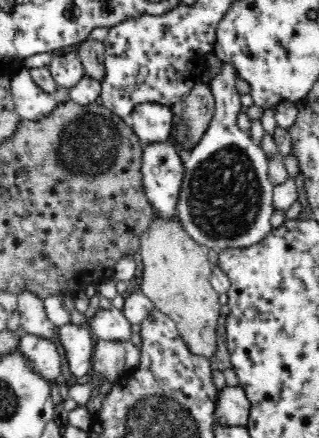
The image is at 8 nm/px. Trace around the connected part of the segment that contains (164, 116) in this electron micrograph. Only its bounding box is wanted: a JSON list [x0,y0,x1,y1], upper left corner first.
[128,102,175,145]

